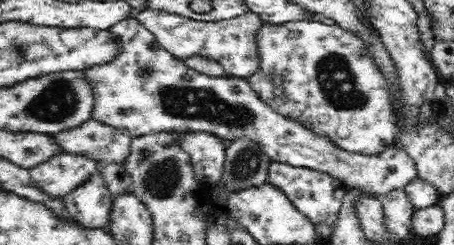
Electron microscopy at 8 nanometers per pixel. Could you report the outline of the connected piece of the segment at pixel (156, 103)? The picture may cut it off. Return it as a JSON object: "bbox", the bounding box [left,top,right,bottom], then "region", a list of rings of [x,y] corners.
{"bbox":[86,17,418,197],"region":[[[129,17],[125,19],[125,21],[115,24],[115,27],[111,27],[111,31],[115,33],[115,37],[117,37],[121,44],[121,53],[119,54],[119,57],[110,64],[103,64],[102,66],[86,69],[87,79],[92,81],[95,90],[96,102],[93,117],[103,123],[107,123],[107,125],[112,125],[113,127],[126,130],[132,137],[137,137],[137,135],[147,135],[147,133],[151,133],[151,131],[179,131],[185,134],[187,132],[209,132],[224,138],[225,141],[228,142],[231,139],[241,137],[241,135],[248,135],[249,137],[254,137],[263,146],[263,149],[270,155],[272,161],[283,161],[285,163],[290,163],[293,167],[308,167],[315,171],[330,174],[331,177],[344,182],[347,189],[356,189],[361,193],[373,194],[374,196],[379,197],[382,197],[393,190],[403,190],[412,179],[418,177],[418,169],[414,159],[403,148],[391,146],[385,148],[383,151],[379,151],[379,153],[369,153],[369,155],[366,153],[347,151],[346,149],[339,147],[338,143],[331,141],[328,137],[319,135],[309,127],[301,125],[299,121],[293,118],[288,118],[287,116],[281,115],[279,112],[275,111],[270,105],[267,105],[267,103],[261,99],[261,96],[251,87],[249,80],[234,76],[211,76],[191,69],[191,67],[187,65],[186,58],[173,55],[170,51],[167,51],[167,49],[165,49],[157,41],[156,35],[151,33],[151,31],[147,28],[141,26],[135,18]]]}

